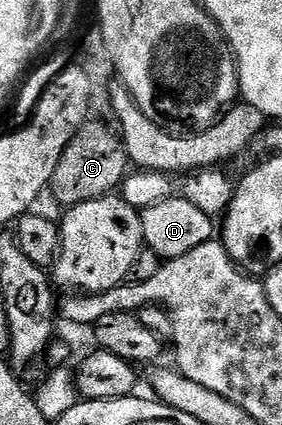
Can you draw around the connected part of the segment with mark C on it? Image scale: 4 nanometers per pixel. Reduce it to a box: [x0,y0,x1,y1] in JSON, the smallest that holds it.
[51,118,130,206]

